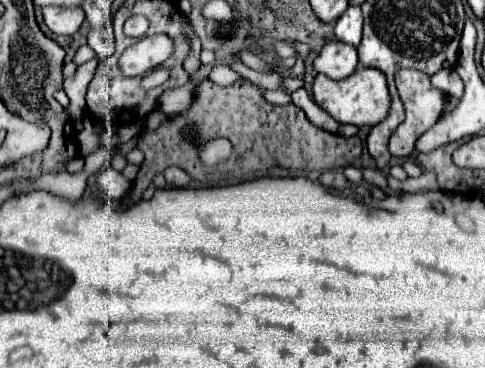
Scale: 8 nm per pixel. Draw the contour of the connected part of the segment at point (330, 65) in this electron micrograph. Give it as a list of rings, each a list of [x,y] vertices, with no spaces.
[[[329,42],[321,48],[319,56],[313,60],[313,68],[333,80],[343,80],[351,76],[357,68],[357,48],[345,42]]]

